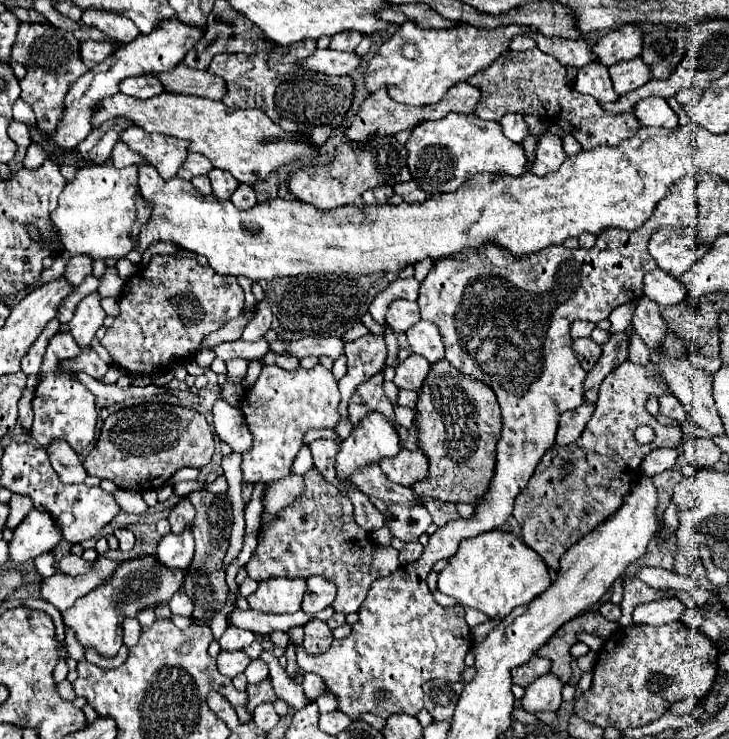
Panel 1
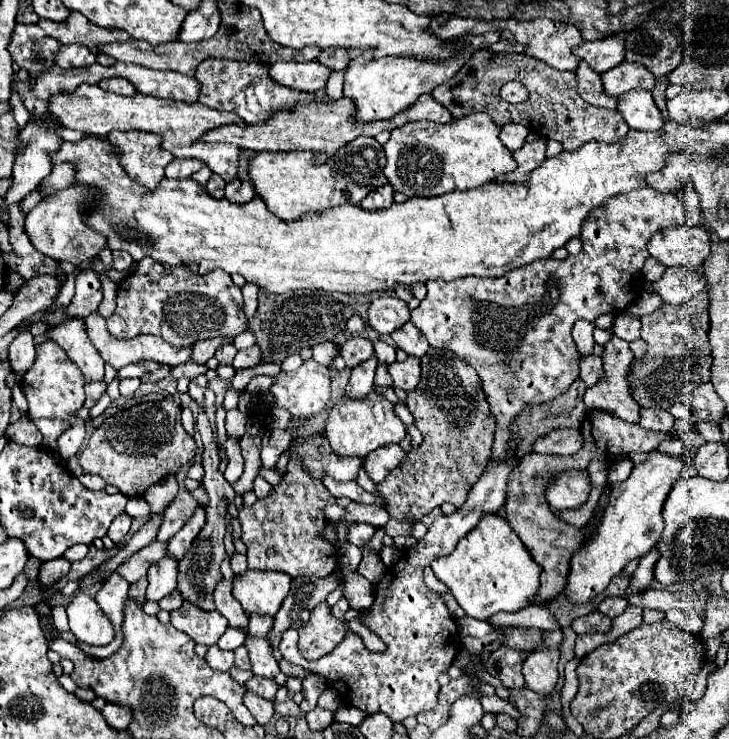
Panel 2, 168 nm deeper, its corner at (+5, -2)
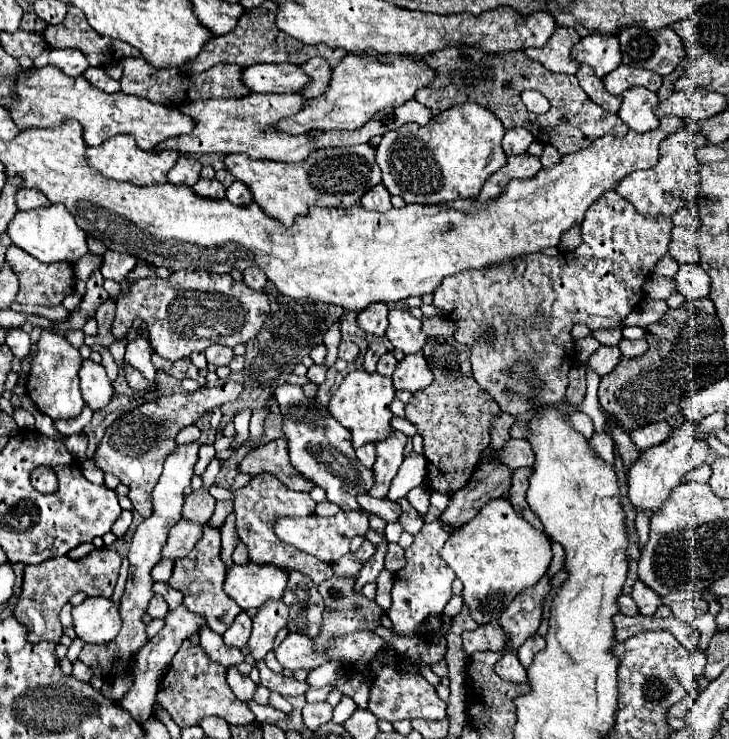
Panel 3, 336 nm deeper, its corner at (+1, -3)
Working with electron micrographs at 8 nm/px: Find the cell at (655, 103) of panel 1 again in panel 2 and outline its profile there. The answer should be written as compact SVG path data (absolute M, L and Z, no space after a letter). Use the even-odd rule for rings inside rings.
M637 89L619 97L619 111L627 125L637 131L657 131L665 125L665 119L653 103L651 91Z

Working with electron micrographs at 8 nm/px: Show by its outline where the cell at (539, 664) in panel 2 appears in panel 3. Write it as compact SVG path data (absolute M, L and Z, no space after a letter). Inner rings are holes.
M539 634L529 636L529 638L519 646L519 650L517 650L519 662L527 668L529 662L533 662L533 654L535 654L537 650L543 650L543 646L545 646L545 638L543 638L543 636L539 636Z

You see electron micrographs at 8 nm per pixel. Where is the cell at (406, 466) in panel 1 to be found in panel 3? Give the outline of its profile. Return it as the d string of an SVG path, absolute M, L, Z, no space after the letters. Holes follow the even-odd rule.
M393 432L389 438L379 440L375 444L377 448L377 460L373 464L375 472L375 486L369 492L375 498L385 498L391 486L391 480L395 478L401 462L403 462L403 448L407 444L407 436L401 432Z

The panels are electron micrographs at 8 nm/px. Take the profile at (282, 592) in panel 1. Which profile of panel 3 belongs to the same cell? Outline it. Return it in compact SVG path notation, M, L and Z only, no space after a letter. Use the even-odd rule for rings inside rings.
M247 562L245 566L233 564L227 568L223 590L243 610L257 608L269 598L281 598L287 582L287 572L273 564Z

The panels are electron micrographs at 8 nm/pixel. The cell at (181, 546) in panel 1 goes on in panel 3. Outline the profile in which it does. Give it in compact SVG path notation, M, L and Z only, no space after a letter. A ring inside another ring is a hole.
M155 594L155 596L151 598L149 606L147 606L147 614L149 614L151 618L165 618L167 612L169 612L169 606L165 604L165 598L161 598L161 596Z

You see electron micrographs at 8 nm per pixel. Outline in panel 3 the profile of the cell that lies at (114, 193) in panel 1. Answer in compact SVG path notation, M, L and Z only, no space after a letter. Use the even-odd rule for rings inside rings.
M47 206L47 208L35 208L35 210L25 210L17 212L15 218L9 222L5 230L11 238L11 244L25 250L39 262L77 262L81 256L85 256L87 250L87 234L77 226L75 218L65 210L65 206Z

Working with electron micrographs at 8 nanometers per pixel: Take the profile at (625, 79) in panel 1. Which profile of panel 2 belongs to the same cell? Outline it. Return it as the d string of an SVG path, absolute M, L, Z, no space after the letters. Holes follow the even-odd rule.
M623 61L621 65L605 71L601 79L605 93L609 93L609 97L619 97L621 93L629 93L631 89L639 89L639 87L651 91L655 85L655 77L653 73L649 73L649 69L629 61Z

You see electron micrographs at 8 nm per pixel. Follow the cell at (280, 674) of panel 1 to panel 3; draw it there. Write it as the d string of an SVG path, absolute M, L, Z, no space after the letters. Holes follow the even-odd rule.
M231 514L231 516L227 518L227 522L223 524L223 530L221 530L221 560L223 560L227 566L233 564L231 554L233 554L233 550L237 548L237 544L239 544L239 534L237 534L237 530L235 530L235 518L233 518L233 514Z

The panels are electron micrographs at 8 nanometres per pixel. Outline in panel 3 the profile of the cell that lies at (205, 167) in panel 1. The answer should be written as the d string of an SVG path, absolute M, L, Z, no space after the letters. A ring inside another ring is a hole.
M179 156L177 164L169 170L167 180L171 184L185 184L185 186L193 186L199 180L199 172L201 172L201 162L197 162L191 156Z

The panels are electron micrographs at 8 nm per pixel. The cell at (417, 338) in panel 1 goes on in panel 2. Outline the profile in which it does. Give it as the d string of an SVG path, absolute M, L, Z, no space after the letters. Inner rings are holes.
M407 321L403 327L393 331L391 337L393 337L395 345L399 349L403 349L407 355L423 357L429 351L429 341L423 337L423 333L411 321Z

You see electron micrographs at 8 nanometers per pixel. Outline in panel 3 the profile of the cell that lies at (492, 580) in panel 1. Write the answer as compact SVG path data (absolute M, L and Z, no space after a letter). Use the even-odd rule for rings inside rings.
M493 498L489 500L481 512L467 522L461 530L457 530L441 548L441 558L447 562L447 566L457 574L457 578L463 582L463 600L469 606L473 620L479 624L497 620L503 610L513 602L513 598L525 590L527 586L537 584L551 562L551 544L545 540L545 534L541 530L535 530L529 526L527 520L523 520L511 506L507 498Z

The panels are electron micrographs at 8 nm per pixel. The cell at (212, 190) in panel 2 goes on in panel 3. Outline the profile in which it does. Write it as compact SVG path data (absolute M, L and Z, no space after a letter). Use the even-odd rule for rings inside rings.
M199 180L195 186L193 186L193 192L199 196L199 198L211 198L211 200L223 200L225 198L225 186L219 184L217 180Z

